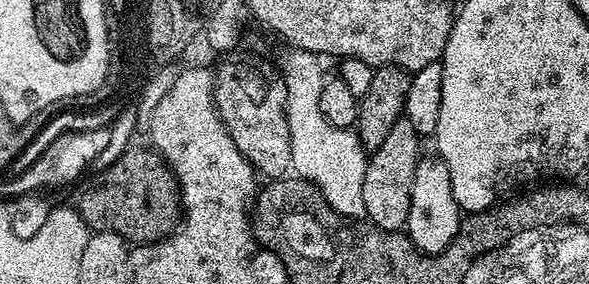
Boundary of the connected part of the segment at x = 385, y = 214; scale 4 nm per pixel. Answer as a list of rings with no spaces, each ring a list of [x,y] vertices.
[[[402,117],[391,125],[391,133],[383,137],[383,145],[368,156],[363,177],[364,218],[381,231],[401,231],[409,222],[411,185],[415,181],[417,160],[422,154],[421,143],[411,121]]]

